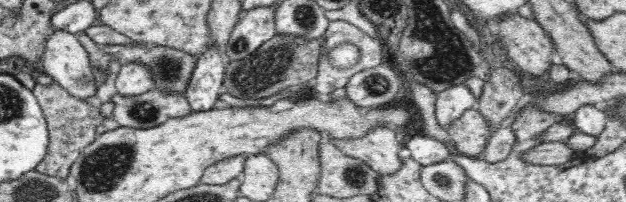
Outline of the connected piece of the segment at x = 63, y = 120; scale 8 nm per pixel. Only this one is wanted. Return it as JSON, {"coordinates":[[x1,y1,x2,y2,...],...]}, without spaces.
{"coordinates":[[55,81,48,85,36,83,32,92,43,110,49,133,47,153,35,169,45,175,68,179,73,161,81,155,82,149,95,141,96,130,105,117,94,101,83,101,71,96]]}

